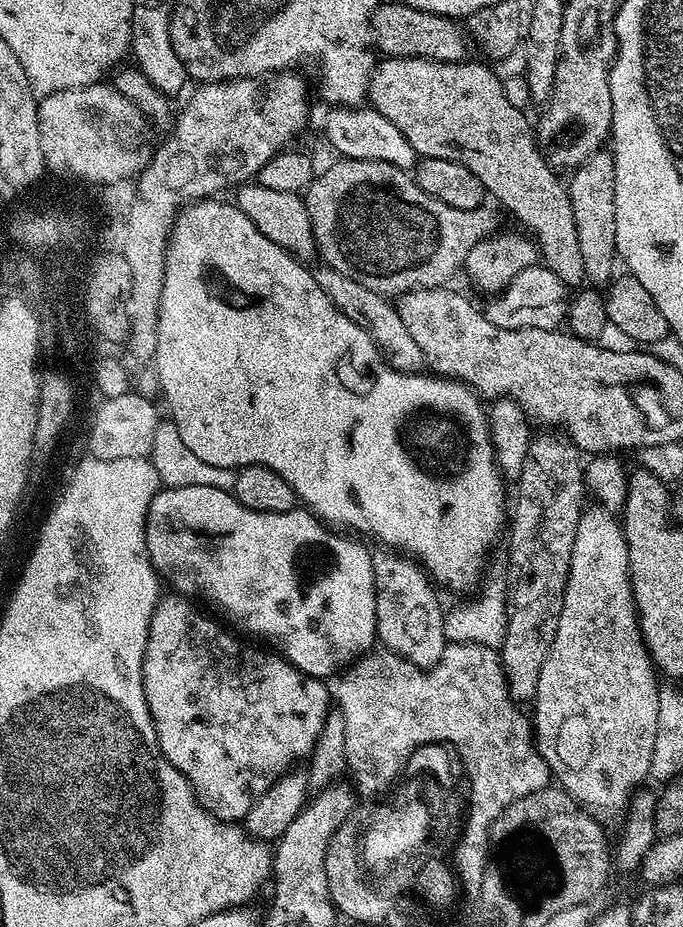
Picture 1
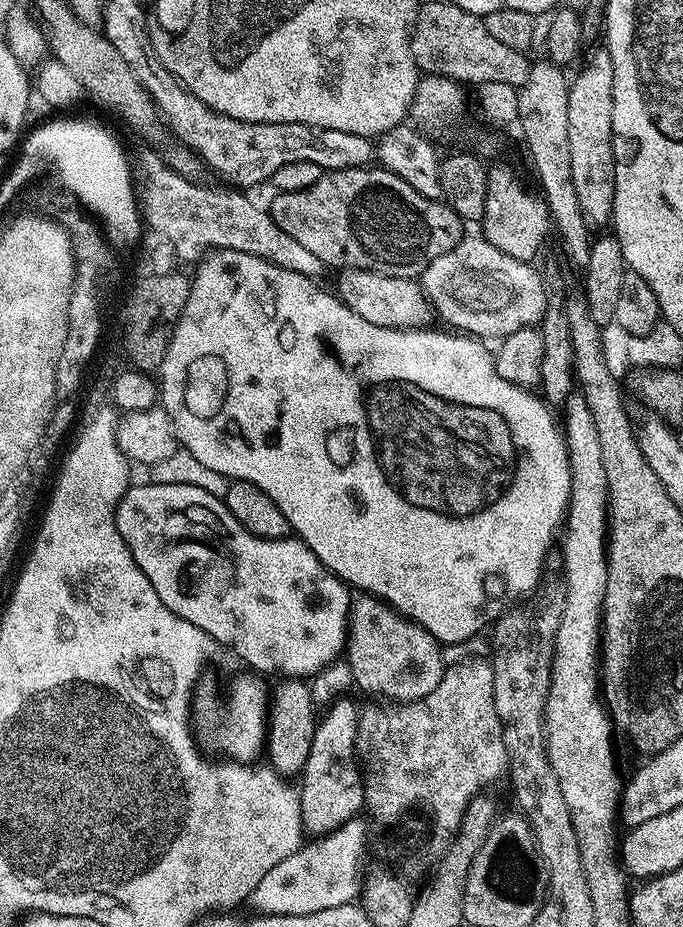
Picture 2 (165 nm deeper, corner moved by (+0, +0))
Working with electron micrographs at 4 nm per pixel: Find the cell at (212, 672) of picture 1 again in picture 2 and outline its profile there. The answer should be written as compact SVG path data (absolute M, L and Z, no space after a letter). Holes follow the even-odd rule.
M244 670L241 676L233 678L232 685L228 688L228 701L225 702L224 708L220 708L219 702L214 700L216 696L214 685L205 683L195 693L194 728L197 733L204 732L206 738L202 740L202 744L205 749L212 747L214 751L220 751L224 755L221 757L237 764L251 764L259 757L256 756L259 752L261 755L265 751L270 688L269 685L264 685L264 680L263 675Z

